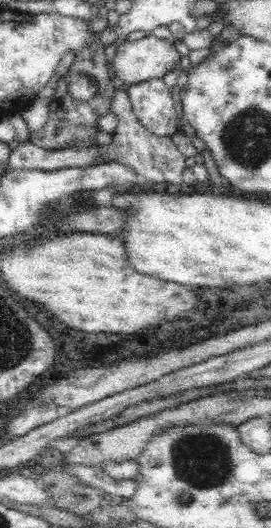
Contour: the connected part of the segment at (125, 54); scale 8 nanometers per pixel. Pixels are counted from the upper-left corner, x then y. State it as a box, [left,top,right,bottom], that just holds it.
[112,32,181,85]

